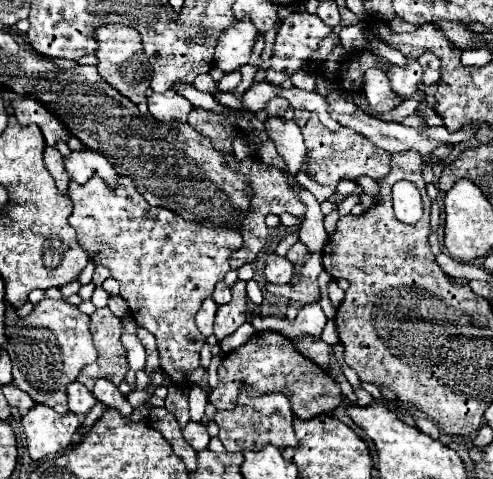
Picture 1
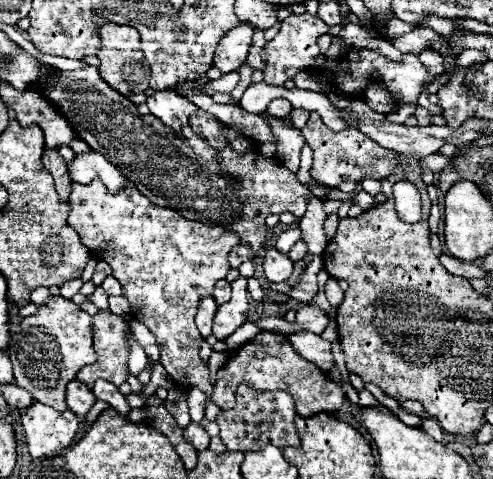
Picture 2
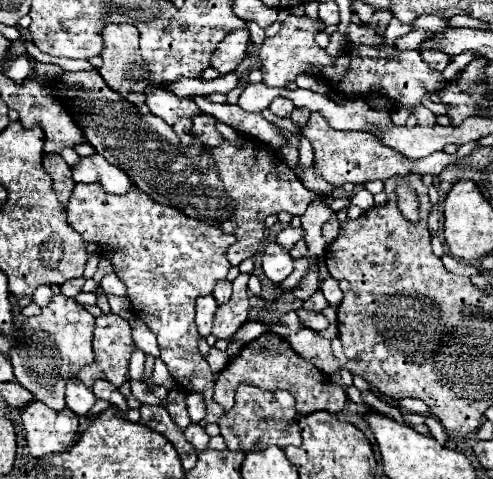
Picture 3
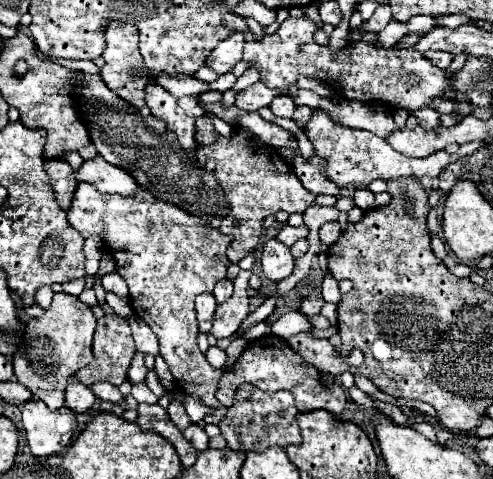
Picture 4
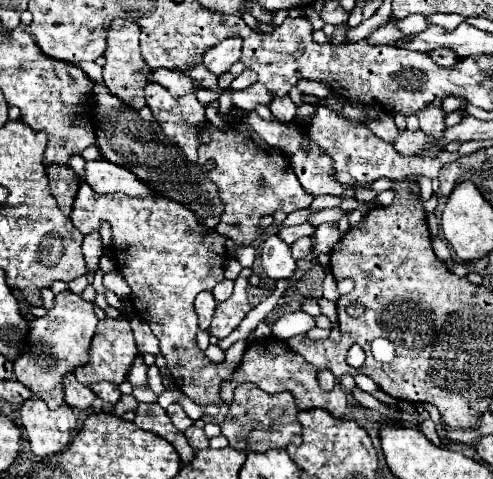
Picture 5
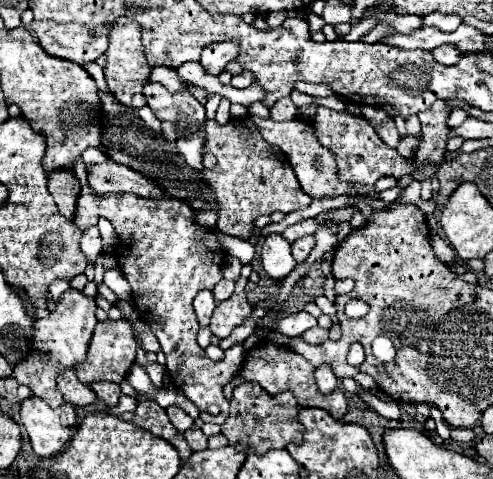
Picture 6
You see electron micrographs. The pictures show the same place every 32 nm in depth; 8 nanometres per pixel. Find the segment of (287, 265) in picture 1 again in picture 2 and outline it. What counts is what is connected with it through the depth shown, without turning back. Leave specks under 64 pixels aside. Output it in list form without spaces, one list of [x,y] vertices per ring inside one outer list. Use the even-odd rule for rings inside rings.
[[[268,248],[264,256],[264,274],[270,282],[286,282],[294,270],[294,264],[288,256],[280,254],[276,248]]]

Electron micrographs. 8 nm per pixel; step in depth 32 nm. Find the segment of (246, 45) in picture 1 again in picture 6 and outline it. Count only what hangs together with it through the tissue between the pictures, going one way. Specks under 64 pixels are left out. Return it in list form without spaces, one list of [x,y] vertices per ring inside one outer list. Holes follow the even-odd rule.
[[[226,40],[226,42],[218,42],[218,44],[210,44],[202,50],[202,60],[200,64],[206,68],[208,74],[218,76],[220,72],[226,70],[226,66],[230,62],[234,62],[238,58],[238,40]]]

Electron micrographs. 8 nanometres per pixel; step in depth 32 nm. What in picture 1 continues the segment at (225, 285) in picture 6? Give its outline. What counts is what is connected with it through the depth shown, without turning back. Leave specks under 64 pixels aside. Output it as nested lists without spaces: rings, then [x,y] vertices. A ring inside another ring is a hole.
[[[218,282],[218,284],[216,284],[216,290],[214,290],[214,294],[212,294],[212,300],[214,300],[218,306],[228,304],[228,300],[230,300],[230,288],[228,288],[224,282]]]

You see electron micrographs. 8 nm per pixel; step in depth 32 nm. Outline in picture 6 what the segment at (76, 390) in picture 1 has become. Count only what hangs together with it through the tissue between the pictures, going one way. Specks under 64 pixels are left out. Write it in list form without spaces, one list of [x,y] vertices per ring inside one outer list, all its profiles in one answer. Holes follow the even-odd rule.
[[[68,368],[58,376],[58,388],[64,394],[64,400],[72,406],[88,406],[96,400],[96,394],[90,390],[90,386],[84,386],[76,378],[74,368]]]

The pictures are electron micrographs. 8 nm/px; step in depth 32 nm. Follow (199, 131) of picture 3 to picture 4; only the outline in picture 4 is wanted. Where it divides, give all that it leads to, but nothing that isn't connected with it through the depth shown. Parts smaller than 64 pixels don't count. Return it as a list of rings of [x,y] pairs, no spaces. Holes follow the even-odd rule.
[[[204,116],[204,118],[196,120],[194,132],[196,132],[196,142],[198,142],[198,144],[214,144],[216,138],[218,138],[210,116]]]

